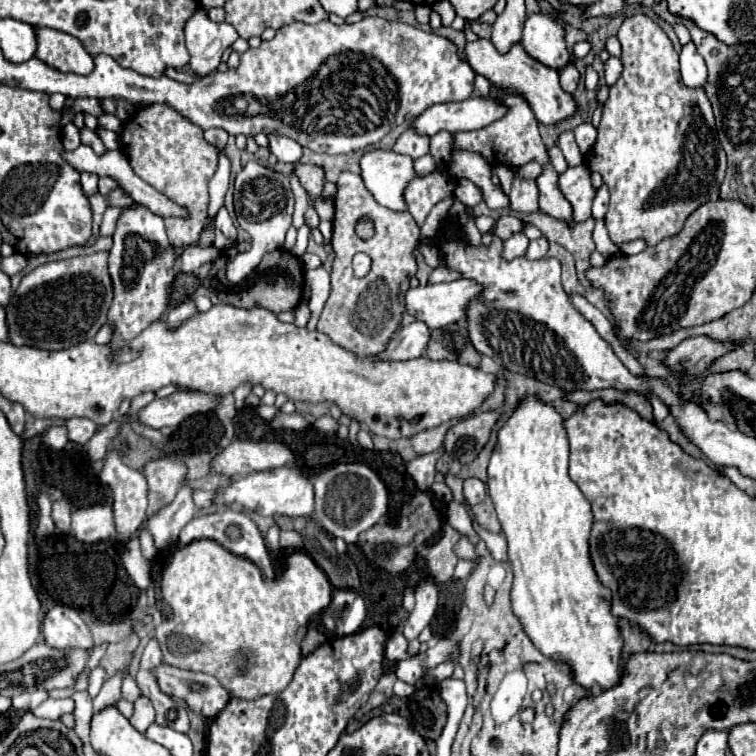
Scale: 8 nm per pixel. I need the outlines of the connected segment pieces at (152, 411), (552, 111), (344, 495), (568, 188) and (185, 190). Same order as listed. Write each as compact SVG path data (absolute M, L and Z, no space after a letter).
M175 391L165 399L153 399L147 407L143 407L137 413L137 421L151 429L175 427L195 413L205 413L215 409L217 403L219 403L217 397L211 393Z
M477 39L465 45L465 59L471 69L491 81L491 85L503 93L523 95L523 99L533 109L539 123L553 125L575 113L575 101L559 87L559 73L535 59L531 59L521 43L515 43L507 53L499 53L495 45L487 39Z
M339 463L313 479L317 523L345 543L357 543L359 533L373 527L387 513L387 491L381 479L361 463Z
M585 165L569 167L565 173L559 175L557 185L573 207L573 221L583 223L585 219L589 219L595 189L591 185L591 173L587 171L587 167Z
M147 105L137 109L119 133L121 151L129 159L131 169L145 183L159 193L187 209L187 217L165 217L165 229L171 245L183 245L185 241L197 241L207 219L207 183L213 177L219 161L219 153L203 139L203 129L187 123L177 111L163 105Z

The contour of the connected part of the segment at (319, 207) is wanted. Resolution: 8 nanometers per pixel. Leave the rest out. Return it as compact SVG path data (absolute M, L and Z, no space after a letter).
M315 199L313 207L317 211L321 221L331 221L331 215L335 213L333 201L319 201L319 199Z

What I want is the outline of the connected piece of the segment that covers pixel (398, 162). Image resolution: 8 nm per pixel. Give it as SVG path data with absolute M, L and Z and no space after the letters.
M367 151L359 159L361 177L369 193L383 207L393 211L405 211L403 187L415 177L413 159L395 151Z

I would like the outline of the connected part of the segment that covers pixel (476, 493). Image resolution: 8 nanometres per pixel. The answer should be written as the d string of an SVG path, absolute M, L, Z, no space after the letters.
M465 479L463 483L463 495L471 505L477 505L485 499L485 485L479 479Z

